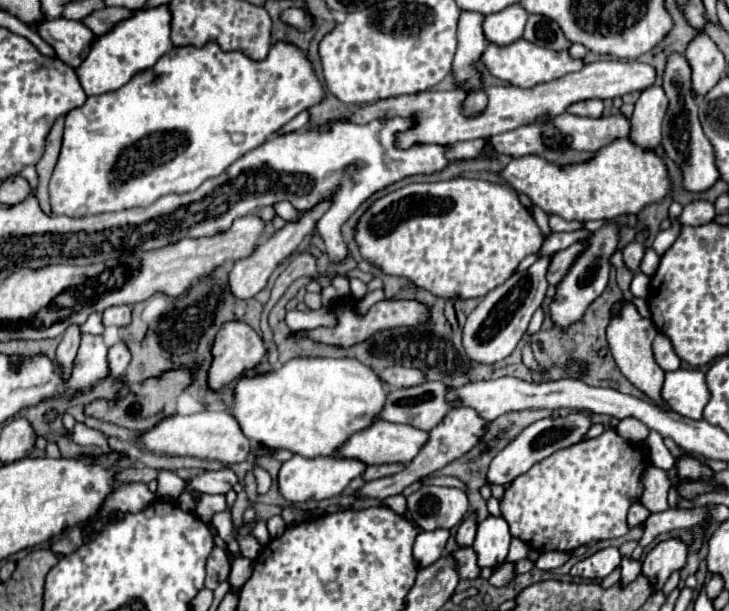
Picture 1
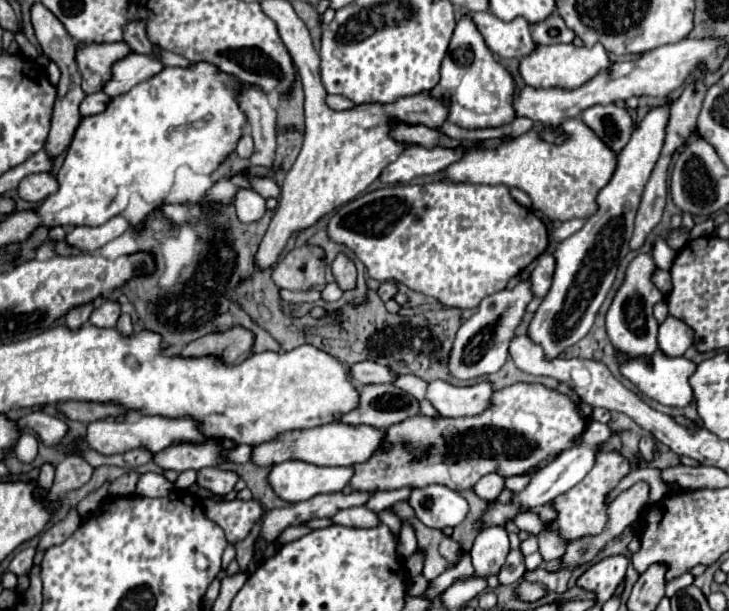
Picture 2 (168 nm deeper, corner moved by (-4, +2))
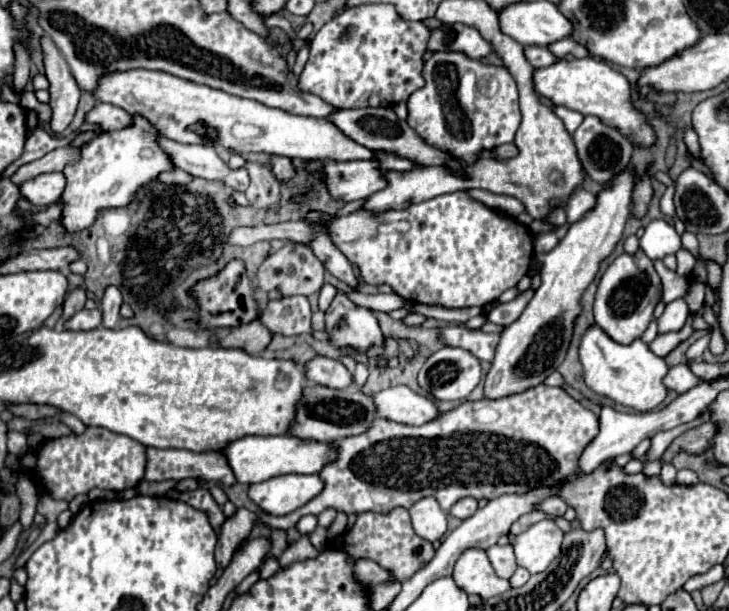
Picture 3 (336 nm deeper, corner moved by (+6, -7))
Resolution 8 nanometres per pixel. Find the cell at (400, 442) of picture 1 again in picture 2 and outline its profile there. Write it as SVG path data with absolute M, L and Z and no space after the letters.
M331 423L315 429L305 429L303 433L283 433L283 437L275 437L275 441L257 445L253 449L253 461L257 465L277 465L287 459L301 459L315 465L355 465L365 463L387 437L385 429L369 427L369 425L349 425L349 423Z

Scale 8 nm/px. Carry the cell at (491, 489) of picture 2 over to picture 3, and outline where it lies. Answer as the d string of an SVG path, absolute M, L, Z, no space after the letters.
M461 498L461 502L457 502L449 510L449 514L455 516L455 518L459 518L459 520L465 520L465 518L473 516L475 512L477 512L477 500L475 498Z

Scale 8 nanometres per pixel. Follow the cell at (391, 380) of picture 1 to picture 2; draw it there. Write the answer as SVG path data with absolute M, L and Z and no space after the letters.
M363 361L363 363L351 365L351 377L355 379L355 383L361 383L361 385L393 383L395 379L399 379L399 375L393 373L387 365L379 365L373 361Z

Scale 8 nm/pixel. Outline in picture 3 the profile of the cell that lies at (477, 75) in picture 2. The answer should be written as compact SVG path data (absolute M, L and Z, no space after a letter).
M429 54L423 66L425 86L415 90L409 100L409 116L407 124L431 146L451 154L453 158L461 160L467 166L473 166L479 160L483 150L495 150L505 142L513 142L515 132L521 122L519 102L517 102L517 84L507 68L503 66L489 66L481 64L479 60L465 58L465 54Z

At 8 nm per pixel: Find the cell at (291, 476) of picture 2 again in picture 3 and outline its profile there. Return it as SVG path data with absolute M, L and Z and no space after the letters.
M285 474L249 486L249 498L271 516L285 516L323 490L317 474Z

